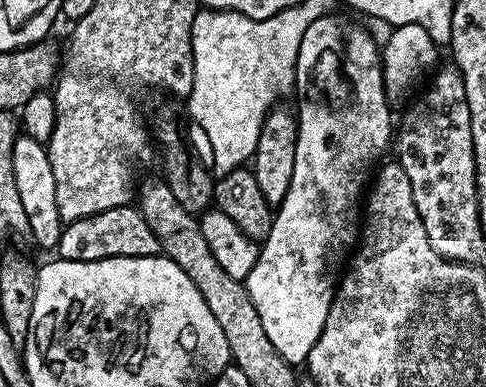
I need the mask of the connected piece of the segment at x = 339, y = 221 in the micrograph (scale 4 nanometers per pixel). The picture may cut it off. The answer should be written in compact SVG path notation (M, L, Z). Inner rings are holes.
M338 16L318 17L312 27L304 31L304 39L300 39L298 62L294 68L298 138L292 187L288 187L288 195L284 195L277 205L272 227L258 250L256 267L248 271L244 282L268 339L285 361L295 367L305 364L319 338L334 302L340 274L360 240L360 206L372 181L371 174L366 172L383 160L381 157L385 155L386 148L392 145L392 102L386 98L384 91L379 42L372 39L365 24L357 25L346 17Z

